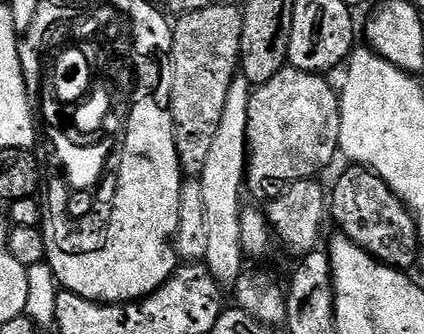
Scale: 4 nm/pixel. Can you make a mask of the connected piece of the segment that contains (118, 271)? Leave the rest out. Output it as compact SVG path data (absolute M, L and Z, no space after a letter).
M156 98L132 106L127 112L129 148L125 168L119 174L121 192L112 233L103 244L57 244L47 253L56 283L64 291L74 292L101 304L128 304L142 300L159 290L179 267L176 247L171 241L179 226L179 194L183 173L177 139L173 136L173 116Z

